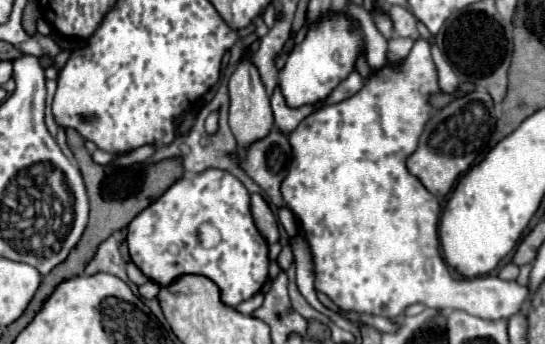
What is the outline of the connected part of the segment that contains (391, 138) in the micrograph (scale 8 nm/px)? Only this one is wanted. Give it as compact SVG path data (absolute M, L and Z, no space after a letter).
M419 38L407 58L373 72L355 96L315 110L289 136L293 164L281 184L281 194L301 222L301 232L309 242L315 288L327 294L341 310L399 318L409 304L421 302L437 310L465 310L485 320L501 320L517 314L529 296L527 286L505 282L497 276L477 276L475 286L463 286L461 280L451 278L441 258L437 236L439 200L405 168L405 160L417 148L425 122L431 118L429 98L437 92L441 88L431 46Z

